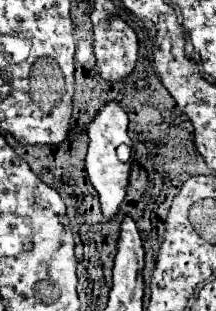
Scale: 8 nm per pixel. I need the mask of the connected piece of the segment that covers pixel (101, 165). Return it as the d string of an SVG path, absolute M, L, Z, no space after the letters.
M104 102L94 118L88 122L86 126L86 134L88 134L88 152L86 152L86 172L88 172L88 178L92 182L92 186L96 188L98 196L100 196L100 204L102 204L102 212L104 216L112 218L116 212L118 212L118 206L120 202L124 200L126 196L126 184L128 184L128 172L130 172L130 164L128 162L122 162L118 156L116 156L116 148L120 144L132 144L128 134L126 134L126 128L128 128L128 116L126 112L116 104L116 102Z

